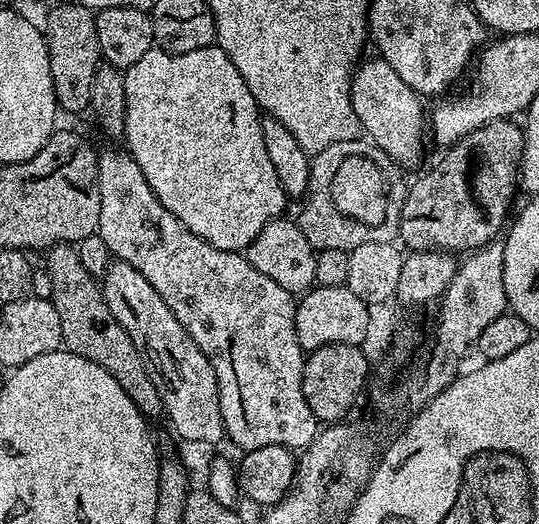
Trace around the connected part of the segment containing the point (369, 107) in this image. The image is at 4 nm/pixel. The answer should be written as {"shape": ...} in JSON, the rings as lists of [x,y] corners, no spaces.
{"shape":[[[365,59],[352,74],[350,84],[352,110],[356,114],[361,131],[371,144],[375,144],[389,160],[394,161],[395,165],[403,169],[414,168],[421,162],[422,155],[426,152],[423,97],[413,92],[408,82],[404,82],[404,78],[400,78],[400,74],[396,74],[396,70],[392,70],[392,66],[388,66],[386,60],[373,59]]]}

